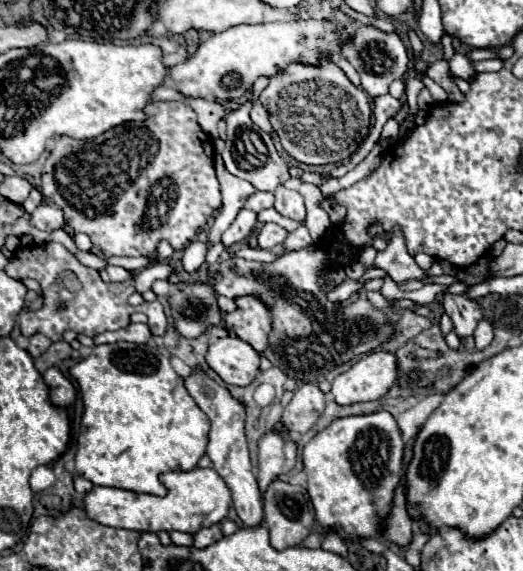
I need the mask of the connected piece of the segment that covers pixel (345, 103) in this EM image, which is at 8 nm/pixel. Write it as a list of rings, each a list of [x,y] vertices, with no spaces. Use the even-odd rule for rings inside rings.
[[[322,58],[316,66],[290,62],[290,66],[270,78],[270,84],[260,94],[260,102],[270,114],[270,124],[282,148],[302,164],[342,162],[358,150],[368,134],[372,112],[366,92],[354,86],[328,58]]]

